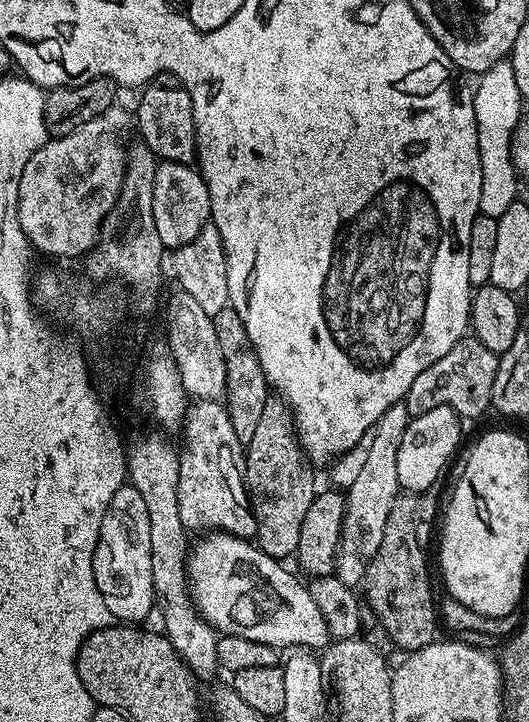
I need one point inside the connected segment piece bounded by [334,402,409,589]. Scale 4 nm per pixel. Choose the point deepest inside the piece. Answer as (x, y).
(369, 499)

